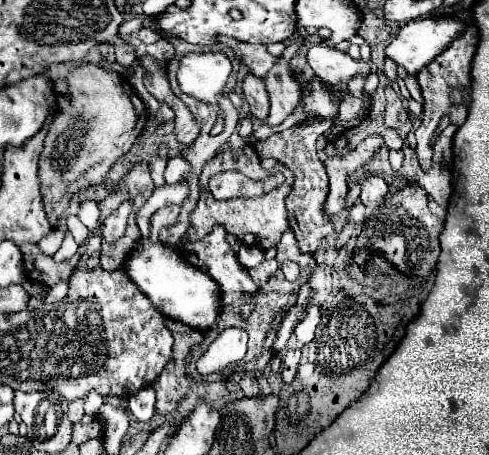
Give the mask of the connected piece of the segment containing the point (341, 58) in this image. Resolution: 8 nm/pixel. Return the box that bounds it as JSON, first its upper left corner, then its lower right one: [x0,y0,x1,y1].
[307,40,369,86]

